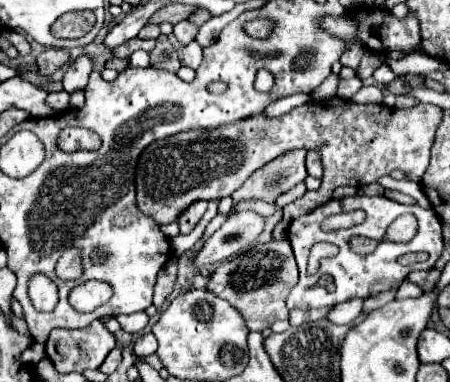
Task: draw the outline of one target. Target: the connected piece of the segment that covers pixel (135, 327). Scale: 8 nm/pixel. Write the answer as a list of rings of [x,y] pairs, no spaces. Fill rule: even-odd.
[[[135,312],[135,314],[125,314],[125,316],[119,316],[117,322],[121,324],[121,328],[125,332],[131,332],[131,334],[139,334],[147,328],[149,324],[149,316],[145,312]]]

